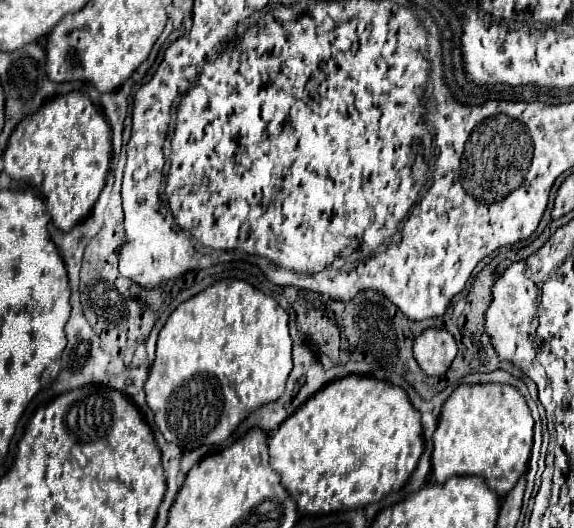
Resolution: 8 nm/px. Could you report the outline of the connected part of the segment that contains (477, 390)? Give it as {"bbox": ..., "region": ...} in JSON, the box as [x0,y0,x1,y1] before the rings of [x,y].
{"bbox":[433,384,533,498],"region":[[[463,384],[447,398],[433,434],[433,478],[445,484],[451,476],[481,476],[501,498],[527,472],[533,446],[533,416],[523,394],[507,384]]]}

